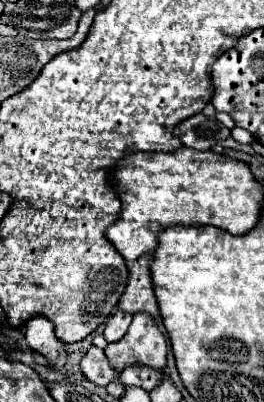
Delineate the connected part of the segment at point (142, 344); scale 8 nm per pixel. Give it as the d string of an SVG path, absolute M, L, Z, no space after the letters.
M140 311L134 315L128 333L116 343L108 343L104 353L110 365L118 371L132 363L142 363L152 369L164 369L166 349L166 339L152 315Z

